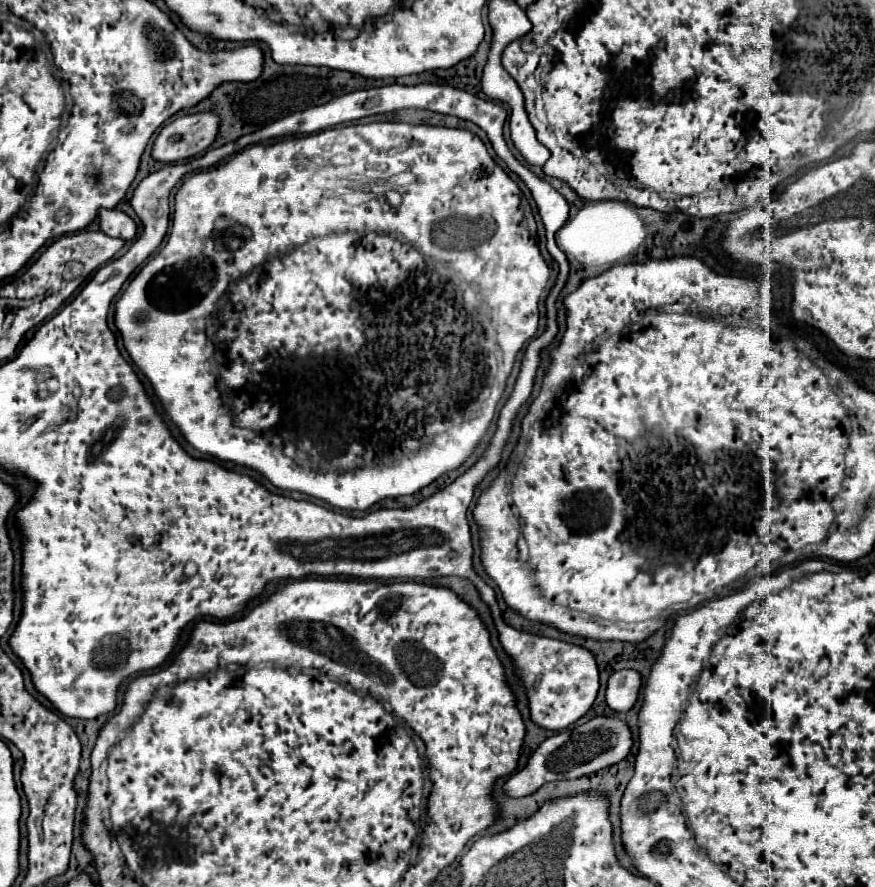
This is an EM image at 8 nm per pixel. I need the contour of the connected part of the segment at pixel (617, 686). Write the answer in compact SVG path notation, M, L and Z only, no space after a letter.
M631 669L615 671L609 677L607 691L605 691L607 707L611 707L615 713L629 711L637 701L639 687L641 687L641 675L637 671Z

